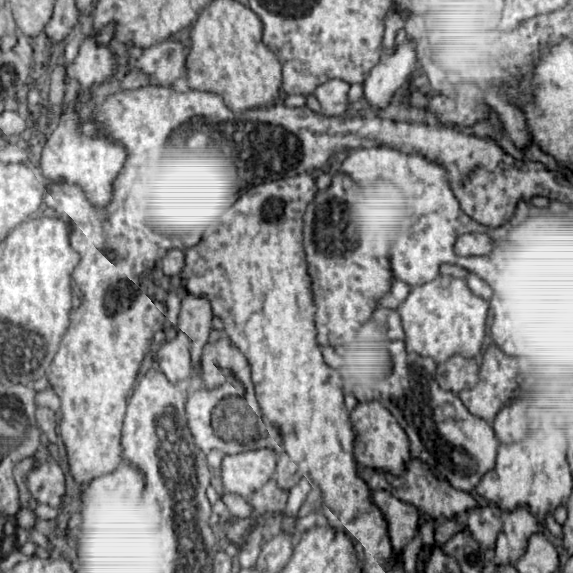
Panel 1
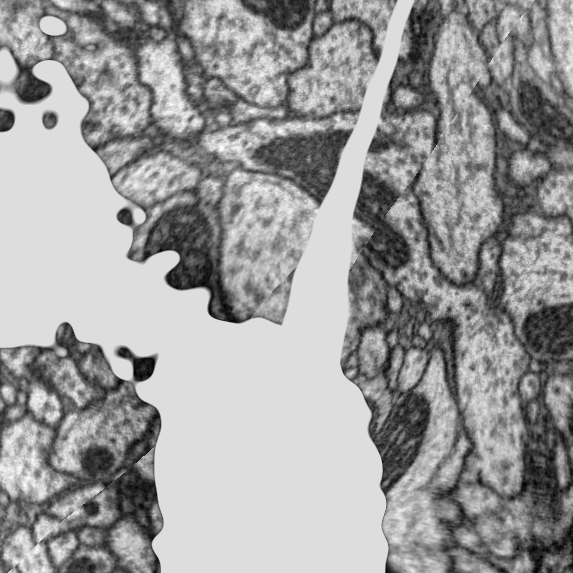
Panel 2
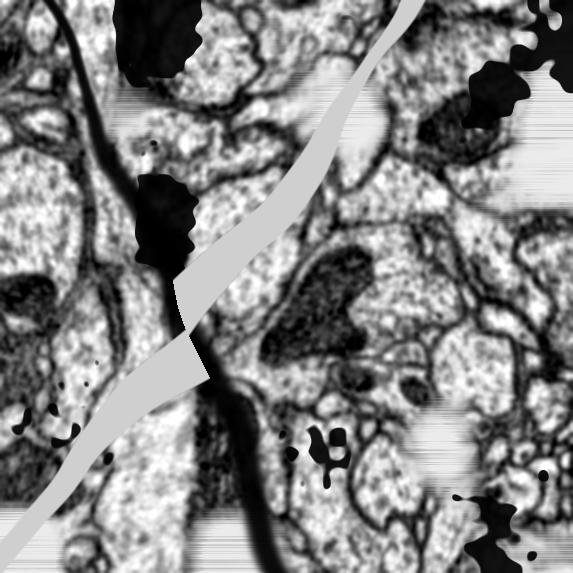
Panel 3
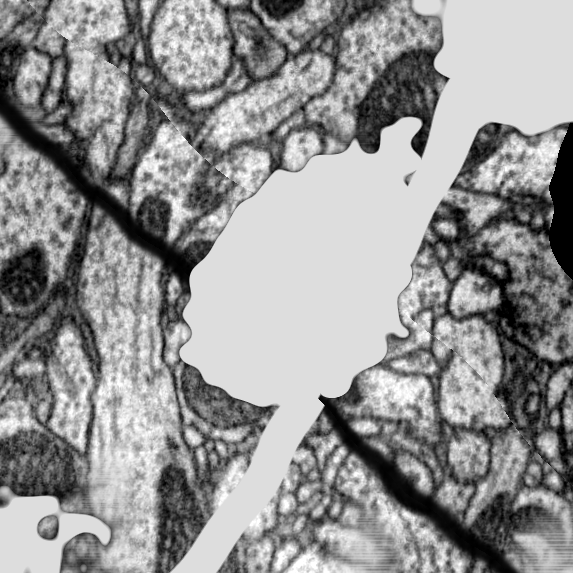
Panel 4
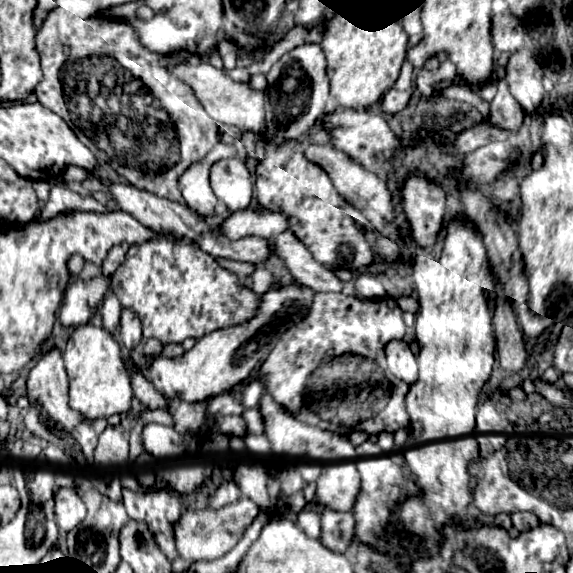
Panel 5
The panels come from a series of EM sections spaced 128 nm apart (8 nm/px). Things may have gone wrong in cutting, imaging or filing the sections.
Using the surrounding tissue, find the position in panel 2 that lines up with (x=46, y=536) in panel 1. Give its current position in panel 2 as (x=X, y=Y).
(x=540, y=557)

